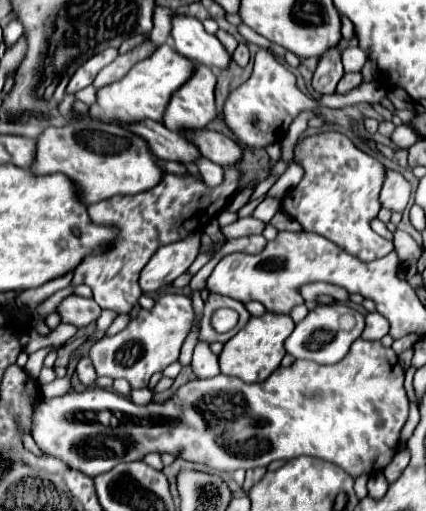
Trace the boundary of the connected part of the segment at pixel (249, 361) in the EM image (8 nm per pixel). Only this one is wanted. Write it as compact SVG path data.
M267 311L261 317L251 317L249 323L235 335L231 337L221 355L219 355L219 365L221 365L221 373L223 375L233 375L239 377L247 383L257 383L267 379L281 363L283 355L285 355L285 347L283 341L289 337L289 333L295 329L295 323L289 315L281 315L281 313L271 313Z

